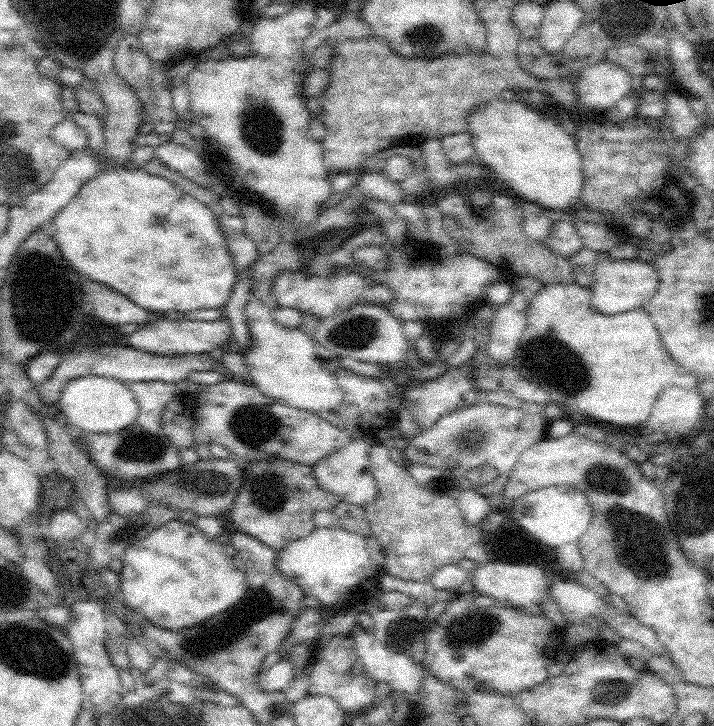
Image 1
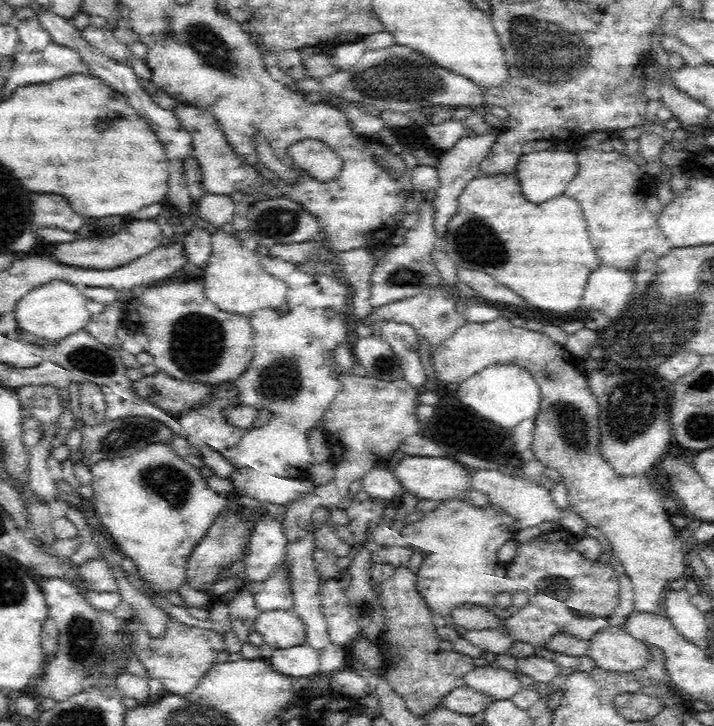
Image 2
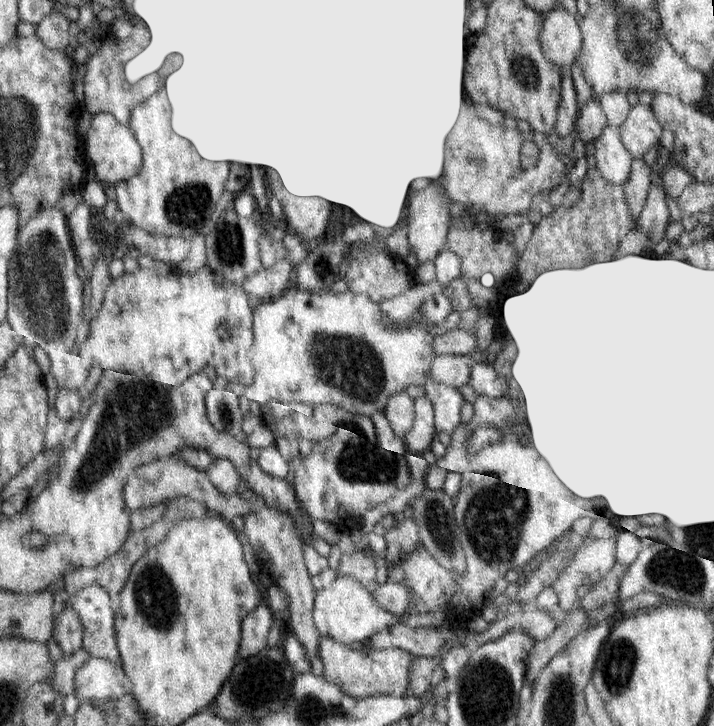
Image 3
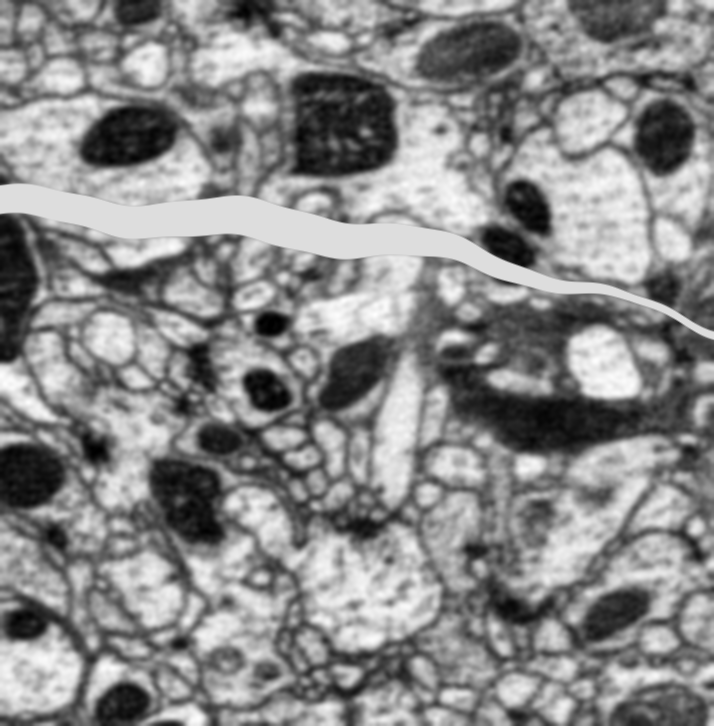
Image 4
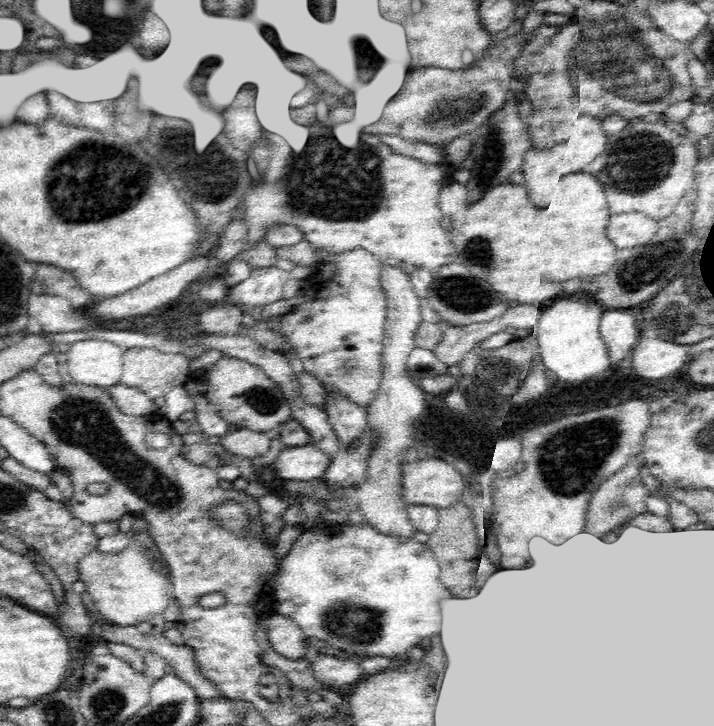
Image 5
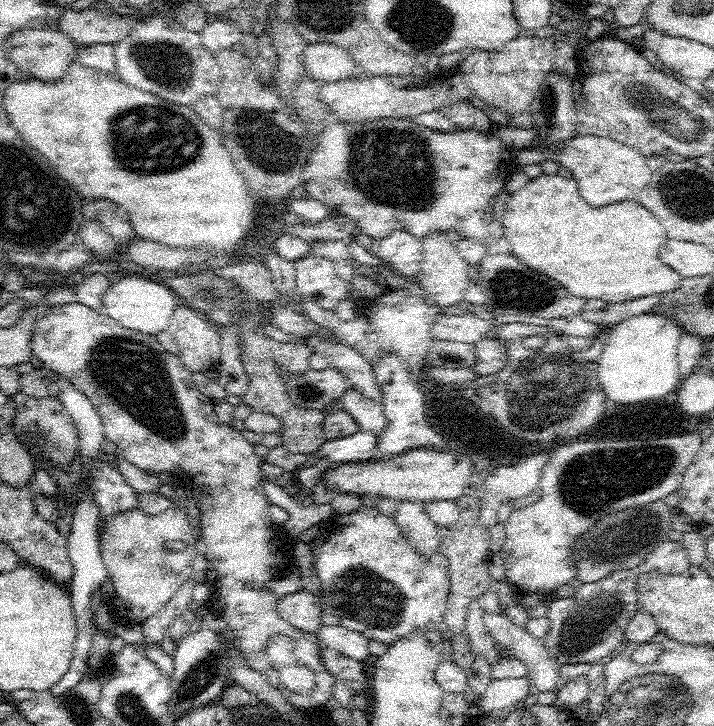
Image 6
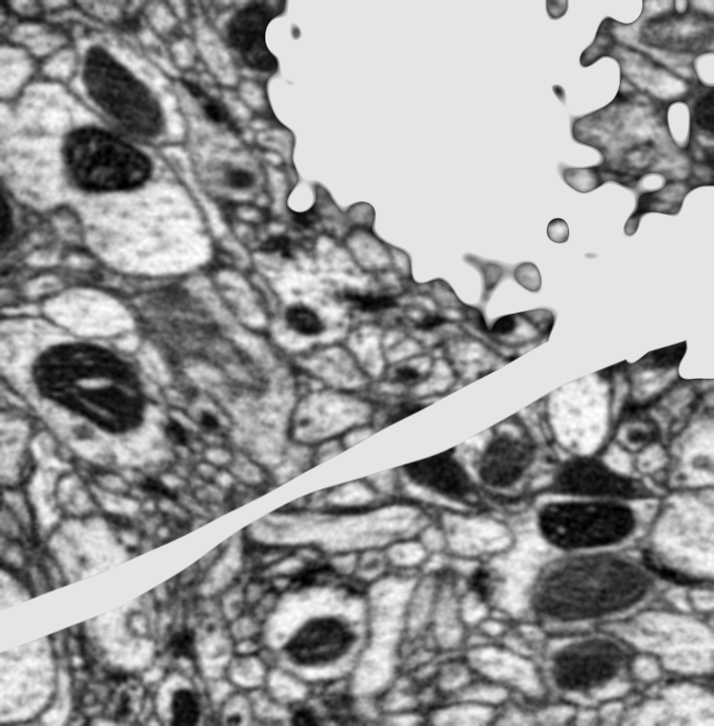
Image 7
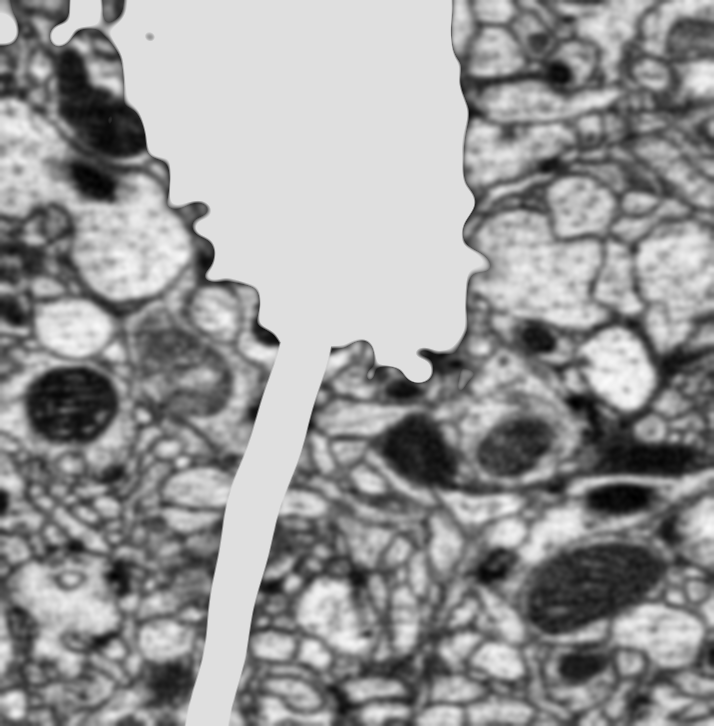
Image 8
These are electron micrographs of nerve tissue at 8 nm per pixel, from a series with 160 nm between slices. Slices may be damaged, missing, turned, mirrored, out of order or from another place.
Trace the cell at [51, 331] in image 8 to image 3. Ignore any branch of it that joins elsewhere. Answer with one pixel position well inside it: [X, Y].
[349, 611]

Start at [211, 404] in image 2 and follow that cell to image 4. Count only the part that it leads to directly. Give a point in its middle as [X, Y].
[309, 457]

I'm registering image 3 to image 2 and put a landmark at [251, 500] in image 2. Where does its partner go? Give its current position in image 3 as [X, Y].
[473, 412]

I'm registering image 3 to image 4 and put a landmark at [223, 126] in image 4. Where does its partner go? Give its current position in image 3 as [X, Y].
[146, 519]

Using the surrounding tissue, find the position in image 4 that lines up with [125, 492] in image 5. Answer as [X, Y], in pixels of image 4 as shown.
[146, 471]

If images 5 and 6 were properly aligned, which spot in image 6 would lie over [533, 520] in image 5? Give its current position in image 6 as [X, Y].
[549, 545]

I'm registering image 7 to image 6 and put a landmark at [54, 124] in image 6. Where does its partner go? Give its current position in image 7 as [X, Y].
[14, 143]

